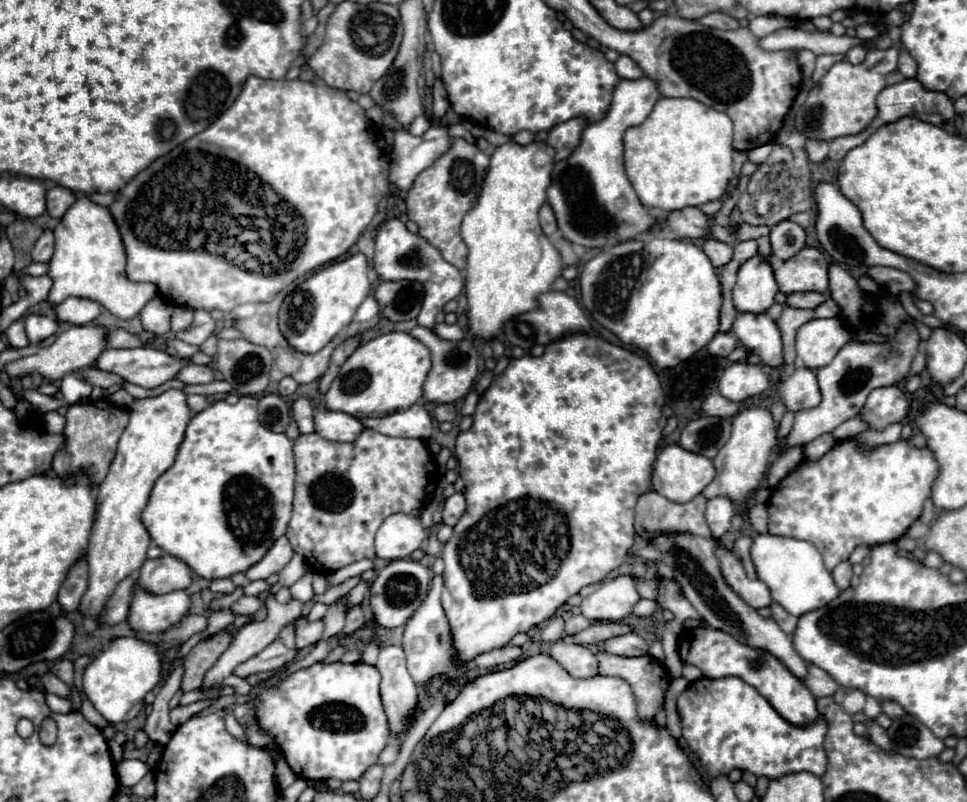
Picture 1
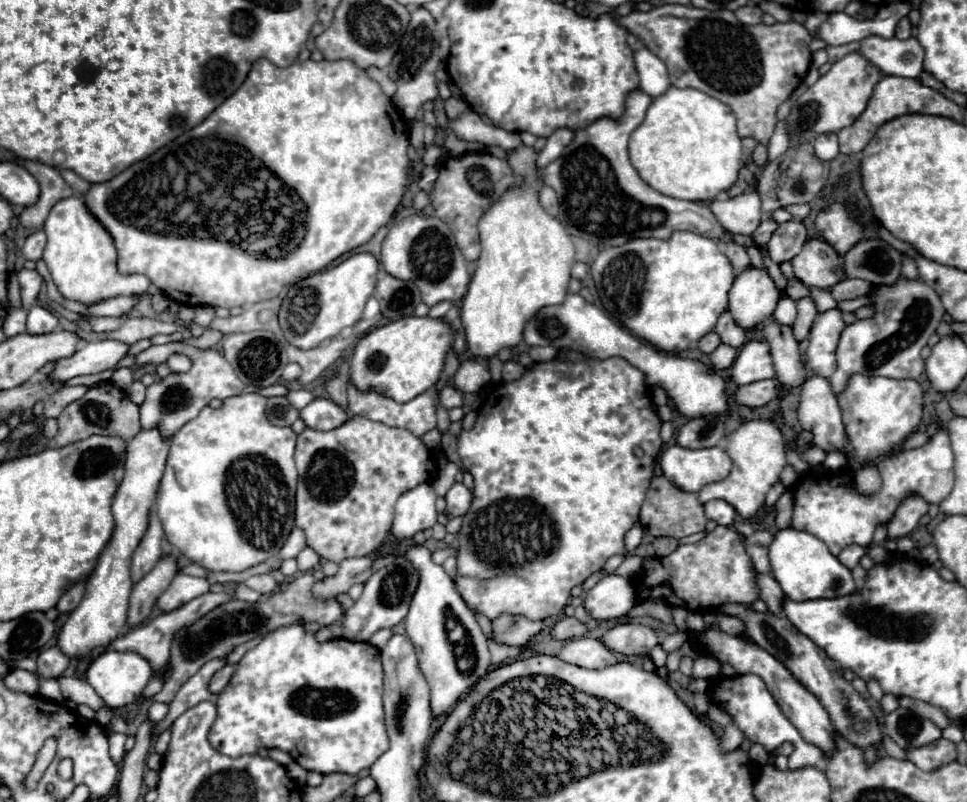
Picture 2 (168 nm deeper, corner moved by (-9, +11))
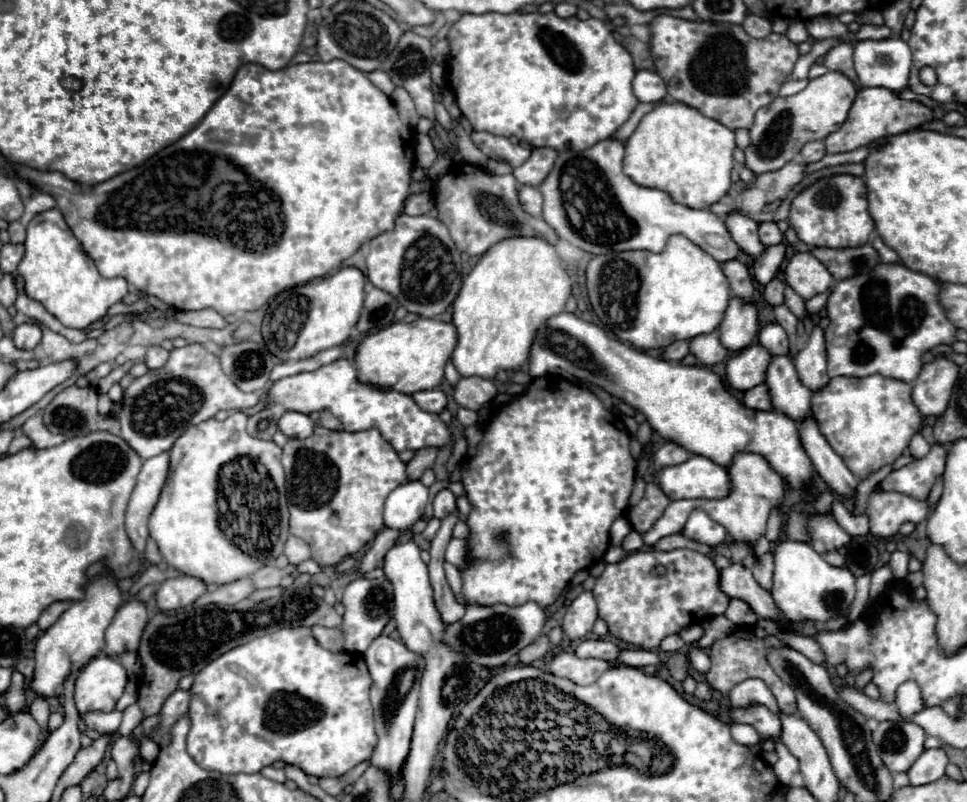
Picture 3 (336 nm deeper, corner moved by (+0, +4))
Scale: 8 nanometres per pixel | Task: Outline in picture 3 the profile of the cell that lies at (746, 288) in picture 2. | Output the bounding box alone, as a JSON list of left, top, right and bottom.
[718,296,760,352]

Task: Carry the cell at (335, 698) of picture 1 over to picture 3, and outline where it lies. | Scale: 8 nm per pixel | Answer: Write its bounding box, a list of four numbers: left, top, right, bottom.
[188,628,376,776]

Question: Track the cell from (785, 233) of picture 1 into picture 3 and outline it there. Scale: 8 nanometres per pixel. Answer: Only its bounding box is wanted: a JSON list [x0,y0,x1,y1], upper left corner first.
[754,244,786,286]

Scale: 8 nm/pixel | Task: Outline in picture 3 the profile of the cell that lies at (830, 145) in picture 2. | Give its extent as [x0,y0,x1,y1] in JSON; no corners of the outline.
[800,140,826,164]

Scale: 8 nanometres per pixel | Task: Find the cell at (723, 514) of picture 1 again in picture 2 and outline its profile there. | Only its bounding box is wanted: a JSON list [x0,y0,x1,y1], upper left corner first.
[703,499,737,527]

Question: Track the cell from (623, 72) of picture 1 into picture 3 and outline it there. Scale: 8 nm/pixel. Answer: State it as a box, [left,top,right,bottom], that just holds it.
[632,70,666,102]

